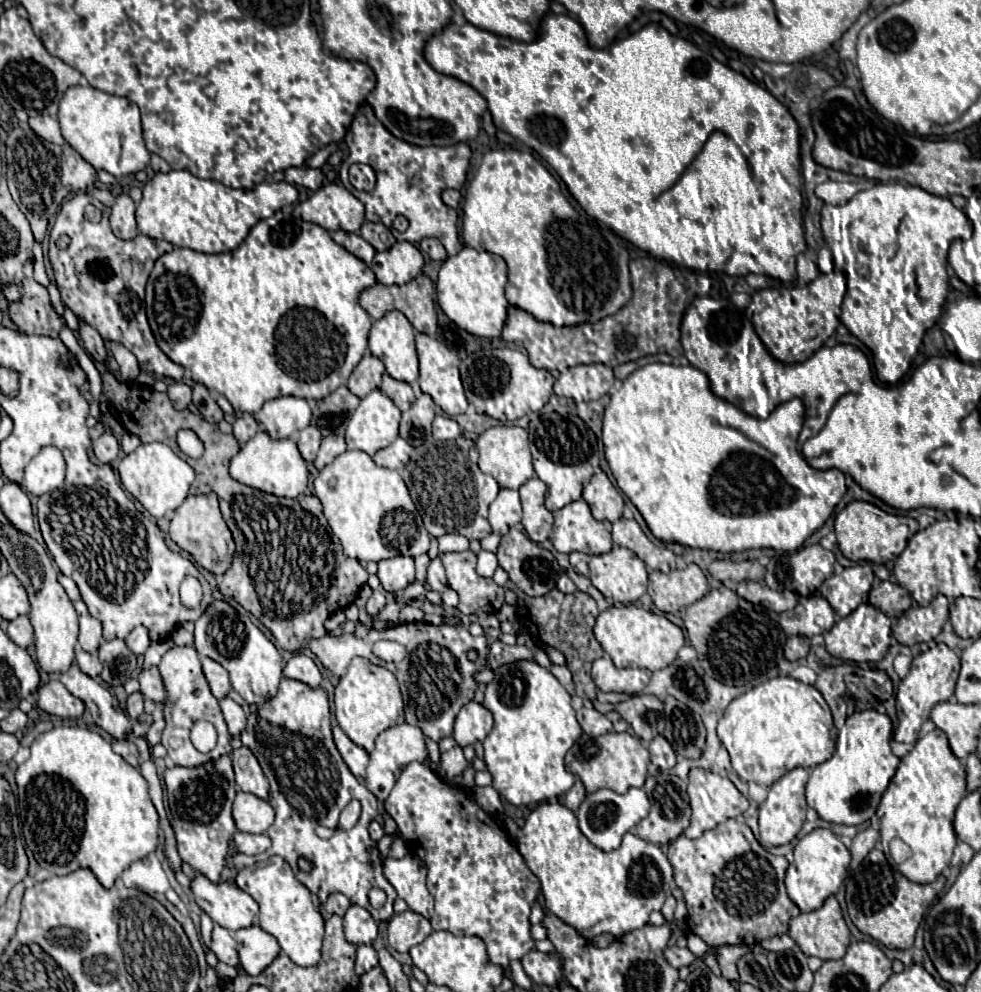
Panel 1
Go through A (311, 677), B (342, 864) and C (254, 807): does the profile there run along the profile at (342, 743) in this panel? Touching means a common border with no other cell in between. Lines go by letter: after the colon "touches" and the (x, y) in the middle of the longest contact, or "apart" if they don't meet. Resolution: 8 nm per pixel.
A: apart
B: touches (346, 763)
C: apart

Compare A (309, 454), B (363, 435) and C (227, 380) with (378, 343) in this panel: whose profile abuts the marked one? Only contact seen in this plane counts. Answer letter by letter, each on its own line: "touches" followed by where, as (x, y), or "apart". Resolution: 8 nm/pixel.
A: apart
B: apart
C: touches (368, 334)

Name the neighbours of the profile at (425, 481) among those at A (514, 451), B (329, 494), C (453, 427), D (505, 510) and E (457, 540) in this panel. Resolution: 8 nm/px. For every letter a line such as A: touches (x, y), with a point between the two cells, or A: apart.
A: touches (480, 468)
B: touches (414, 504)
C: touches (447, 439)
D: touches (487, 511)
E: touches (458, 534)

